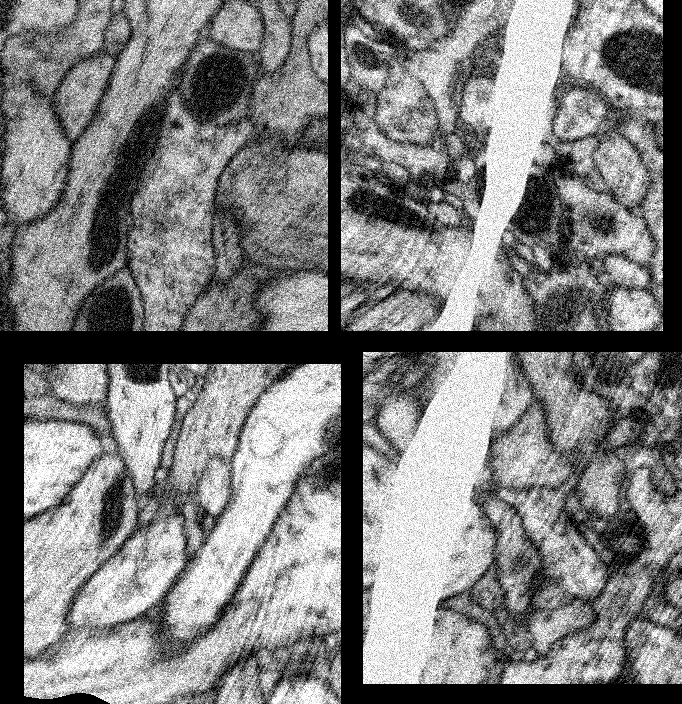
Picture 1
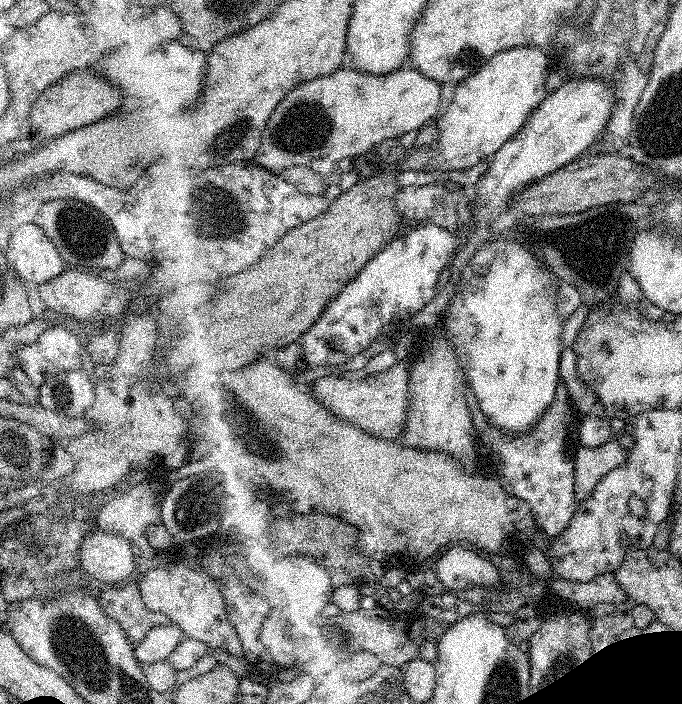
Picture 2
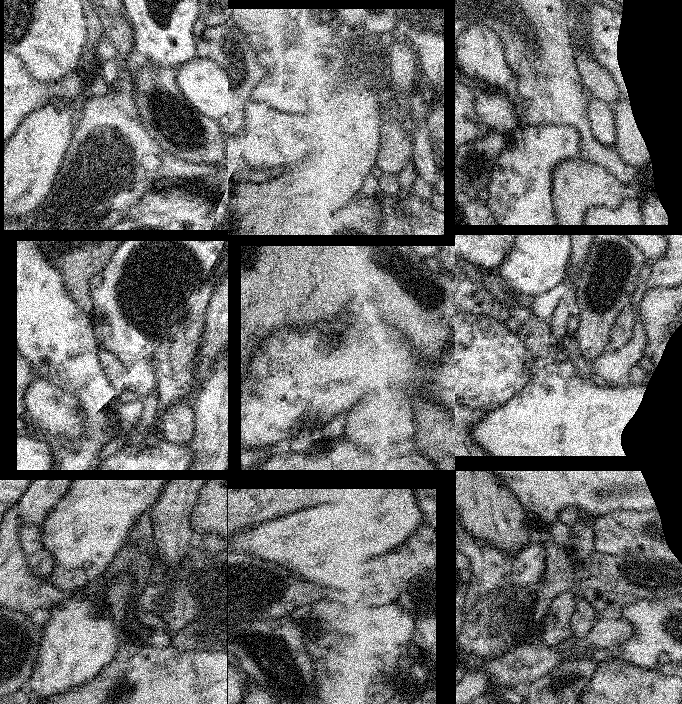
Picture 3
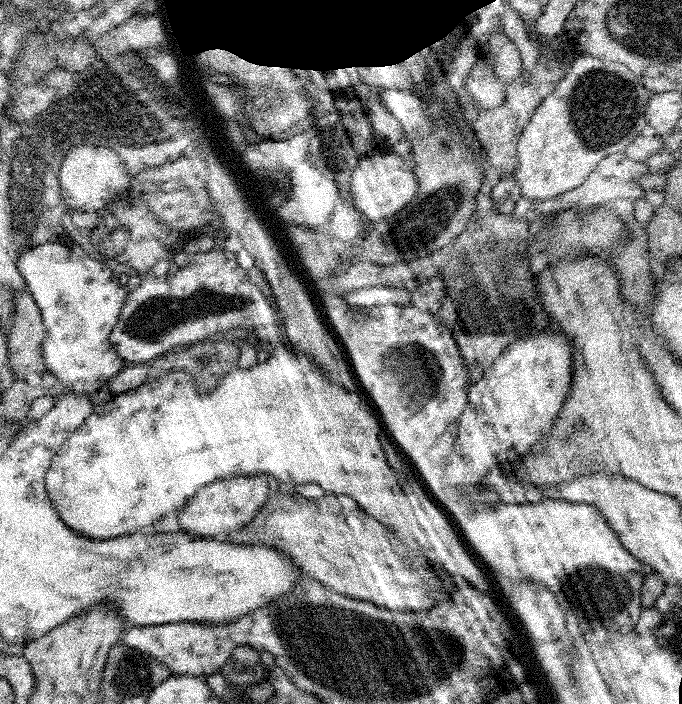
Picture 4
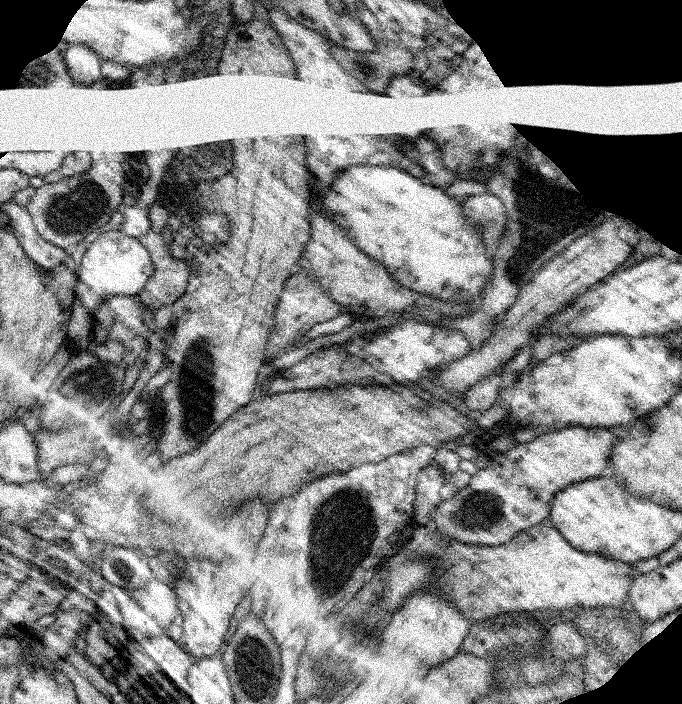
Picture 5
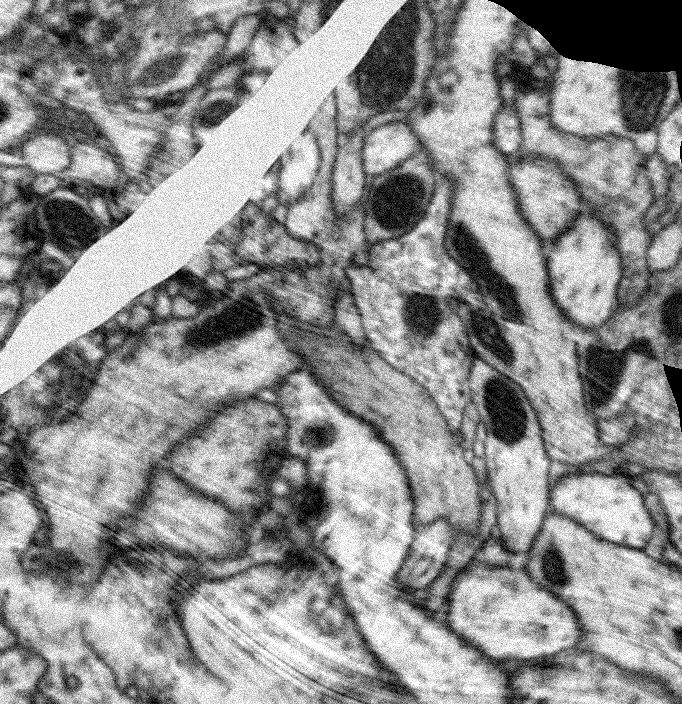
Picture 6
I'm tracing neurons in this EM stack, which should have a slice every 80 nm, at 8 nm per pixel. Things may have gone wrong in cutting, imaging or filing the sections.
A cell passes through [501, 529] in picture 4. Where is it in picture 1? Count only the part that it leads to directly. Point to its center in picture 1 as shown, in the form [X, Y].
[43, 462]

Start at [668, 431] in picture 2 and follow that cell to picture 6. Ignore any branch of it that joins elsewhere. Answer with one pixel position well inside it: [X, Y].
[41, 622]

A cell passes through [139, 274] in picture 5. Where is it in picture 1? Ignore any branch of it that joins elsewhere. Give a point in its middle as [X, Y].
[629, 314]

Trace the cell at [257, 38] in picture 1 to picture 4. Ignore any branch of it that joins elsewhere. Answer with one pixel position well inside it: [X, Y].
[380, 185]

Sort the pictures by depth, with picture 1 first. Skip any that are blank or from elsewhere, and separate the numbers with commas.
1, 6, 2, 5, 3, 4

